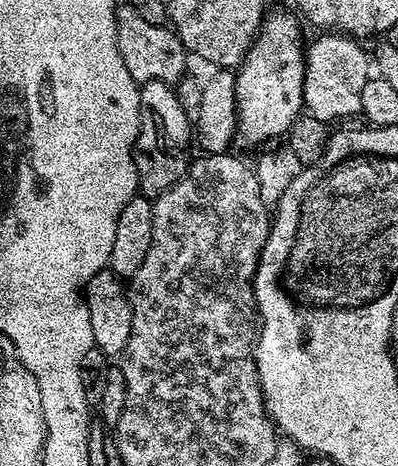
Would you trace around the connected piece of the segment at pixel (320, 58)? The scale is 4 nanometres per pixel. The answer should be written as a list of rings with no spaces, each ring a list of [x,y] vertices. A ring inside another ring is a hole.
[[[322,32],[319,34],[322,35],[320,35],[319,38],[316,39],[315,42],[312,43],[311,46],[307,48],[307,50],[306,47],[304,50],[304,61],[306,63],[306,75],[304,76],[304,88],[302,89],[302,101],[304,103],[305,109],[309,112],[309,114],[313,118],[327,124],[333,124],[333,122],[336,121],[337,118],[350,118],[353,116],[353,114],[356,114],[356,116],[361,115],[362,114],[361,92],[364,89],[365,82],[372,77],[372,62],[371,59],[370,62],[368,59],[366,59],[366,50],[364,47],[362,47],[365,45],[363,45],[363,43],[359,41],[359,39],[349,34],[344,34],[341,32]]]

